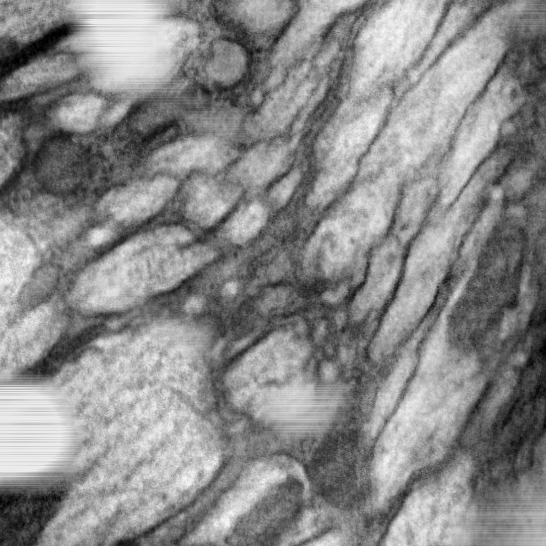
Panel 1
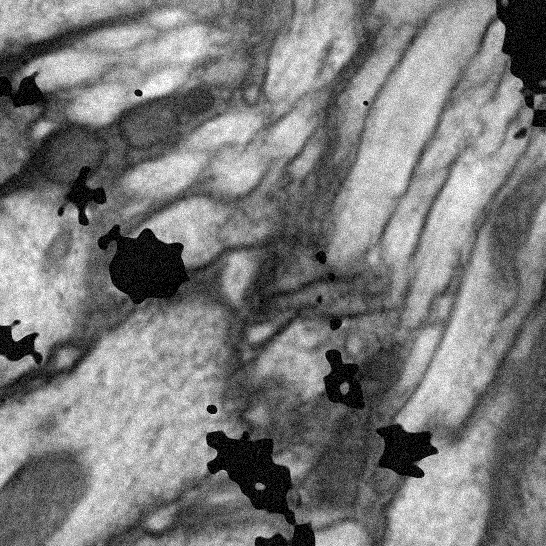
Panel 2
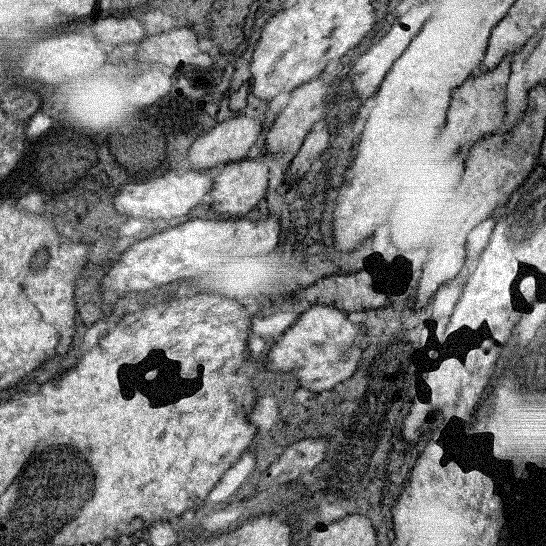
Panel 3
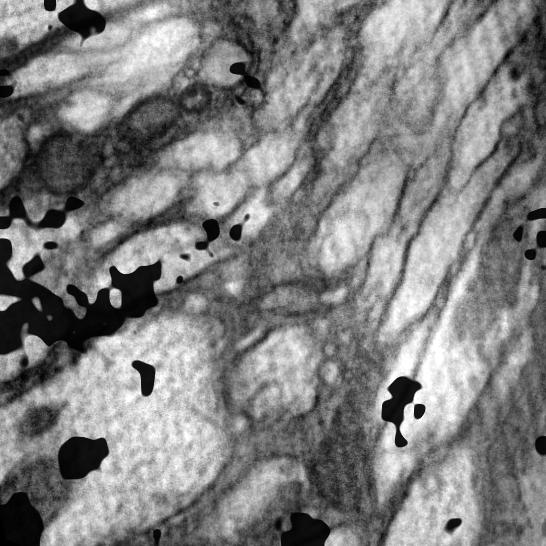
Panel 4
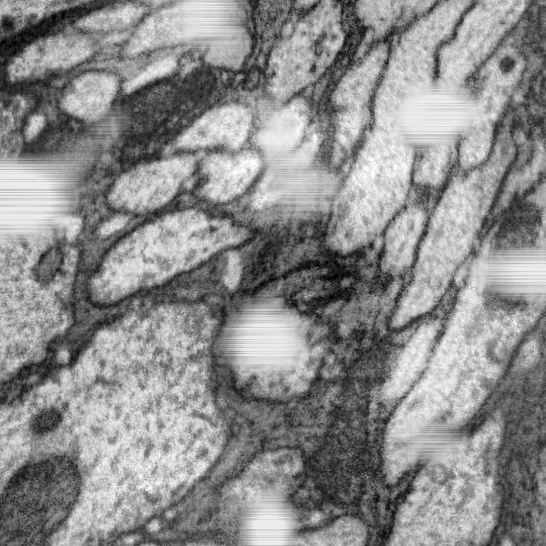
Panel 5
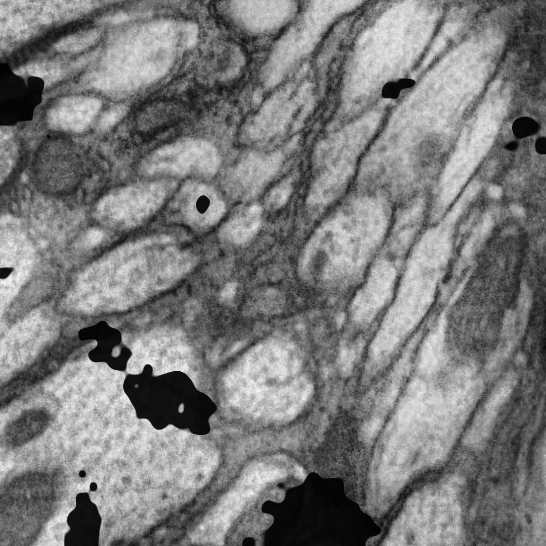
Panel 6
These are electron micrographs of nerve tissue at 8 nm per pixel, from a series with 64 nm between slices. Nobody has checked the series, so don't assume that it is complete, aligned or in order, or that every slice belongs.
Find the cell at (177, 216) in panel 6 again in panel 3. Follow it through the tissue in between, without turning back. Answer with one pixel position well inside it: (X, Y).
(239, 189)

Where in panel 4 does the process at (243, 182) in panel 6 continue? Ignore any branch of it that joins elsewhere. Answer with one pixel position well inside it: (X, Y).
(271, 157)

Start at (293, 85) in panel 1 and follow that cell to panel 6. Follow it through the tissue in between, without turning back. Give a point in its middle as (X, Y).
(283, 114)

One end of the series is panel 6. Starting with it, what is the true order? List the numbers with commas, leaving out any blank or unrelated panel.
6, 1, 4, 5, 2, 3

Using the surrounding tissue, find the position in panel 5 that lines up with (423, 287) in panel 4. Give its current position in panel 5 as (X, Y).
(431, 287)

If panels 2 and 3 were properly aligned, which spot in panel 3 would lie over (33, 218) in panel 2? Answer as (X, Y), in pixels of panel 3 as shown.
(12, 233)

